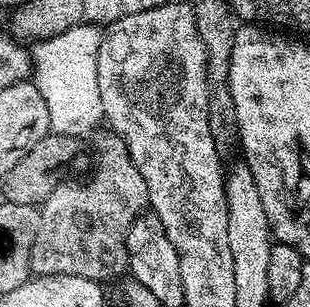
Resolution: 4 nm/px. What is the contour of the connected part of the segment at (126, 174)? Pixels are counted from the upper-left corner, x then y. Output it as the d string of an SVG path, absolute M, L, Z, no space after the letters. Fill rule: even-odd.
M100 129L96 137L96 168L85 183L61 181L40 208L38 237L34 237L32 269L36 275L73 275L105 281L128 266L126 237L130 225L145 214L148 190L138 165L126 149L126 141L111 129Z

